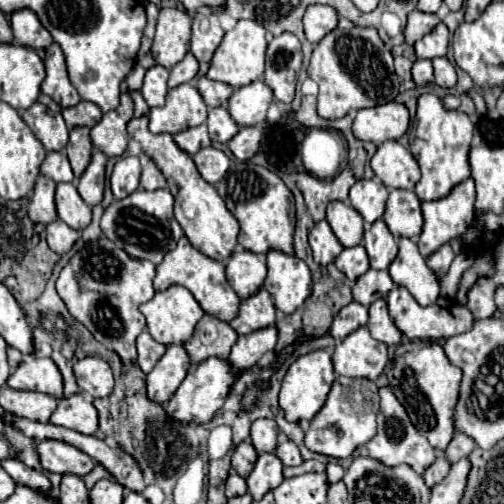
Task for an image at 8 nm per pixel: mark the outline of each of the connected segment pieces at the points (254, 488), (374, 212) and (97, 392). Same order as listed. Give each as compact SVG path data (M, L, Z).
M261 454L255 462L253 472L247 478L247 490L255 500L261 500L265 492L277 488L283 482L283 464L271 454Z
M371 178L371 180L357 180L351 190L349 190L349 202L351 206L363 216L367 224L373 224L379 220L385 212L385 202L387 202L387 188L383 186L381 180Z
M83 358L75 366L75 378L79 388L91 398L107 398L113 392L111 366L101 358Z

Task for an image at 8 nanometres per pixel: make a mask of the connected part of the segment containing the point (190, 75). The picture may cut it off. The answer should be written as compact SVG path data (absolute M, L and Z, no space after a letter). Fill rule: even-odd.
M189 52L189 54L171 70L169 88L175 88L175 86L181 86L181 84L185 84L185 82L195 80L197 72L199 72L199 62L197 62L195 56Z

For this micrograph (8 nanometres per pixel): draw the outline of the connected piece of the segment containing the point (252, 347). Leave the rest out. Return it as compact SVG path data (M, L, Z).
M267 326L251 334L239 336L229 354L229 362L233 364L235 370L249 368L257 364L265 354L269 354L275 348L275 344L277 344L277 326Z

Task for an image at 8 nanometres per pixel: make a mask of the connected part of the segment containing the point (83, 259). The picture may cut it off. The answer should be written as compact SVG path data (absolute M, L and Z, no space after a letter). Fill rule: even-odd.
M101 236L95 242L87 242L81 252L73 256L73 260L61 270L59 280L57 280L57 292L67 304L69 312L99 340L103 342L109 350L119 354L123 362L133 362L137 358L135 350L135 340L137 336L145 330L145 316L139 312L139 306L155 296L153 290L153 276L155 276L155 264L149 260L137 260L131 258L125 250L117 248L111 240L105 240Z

